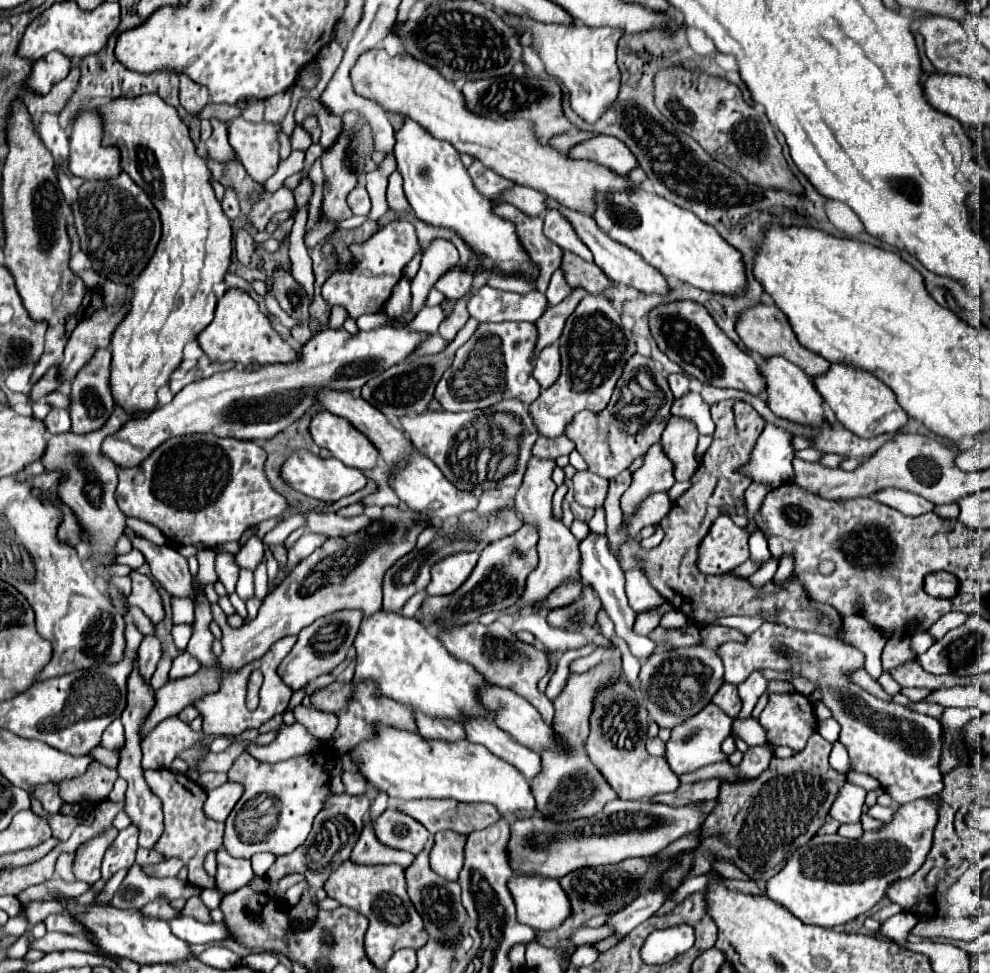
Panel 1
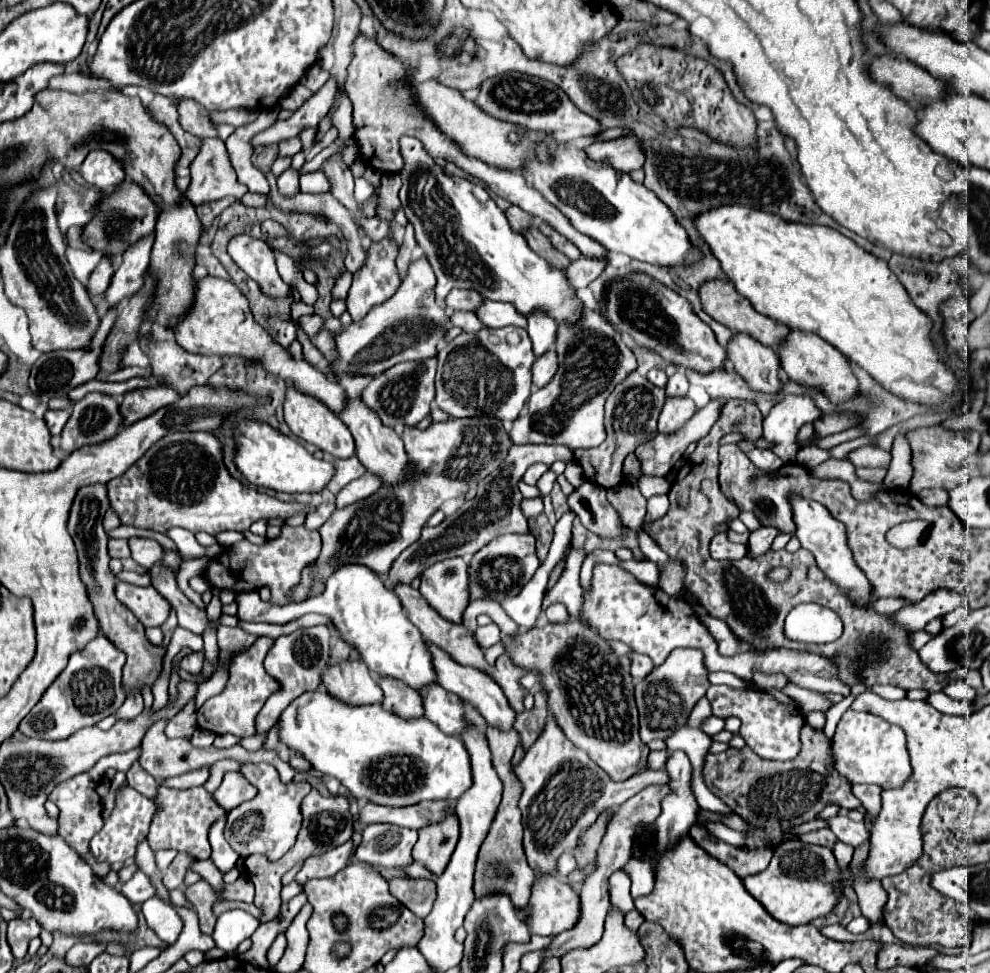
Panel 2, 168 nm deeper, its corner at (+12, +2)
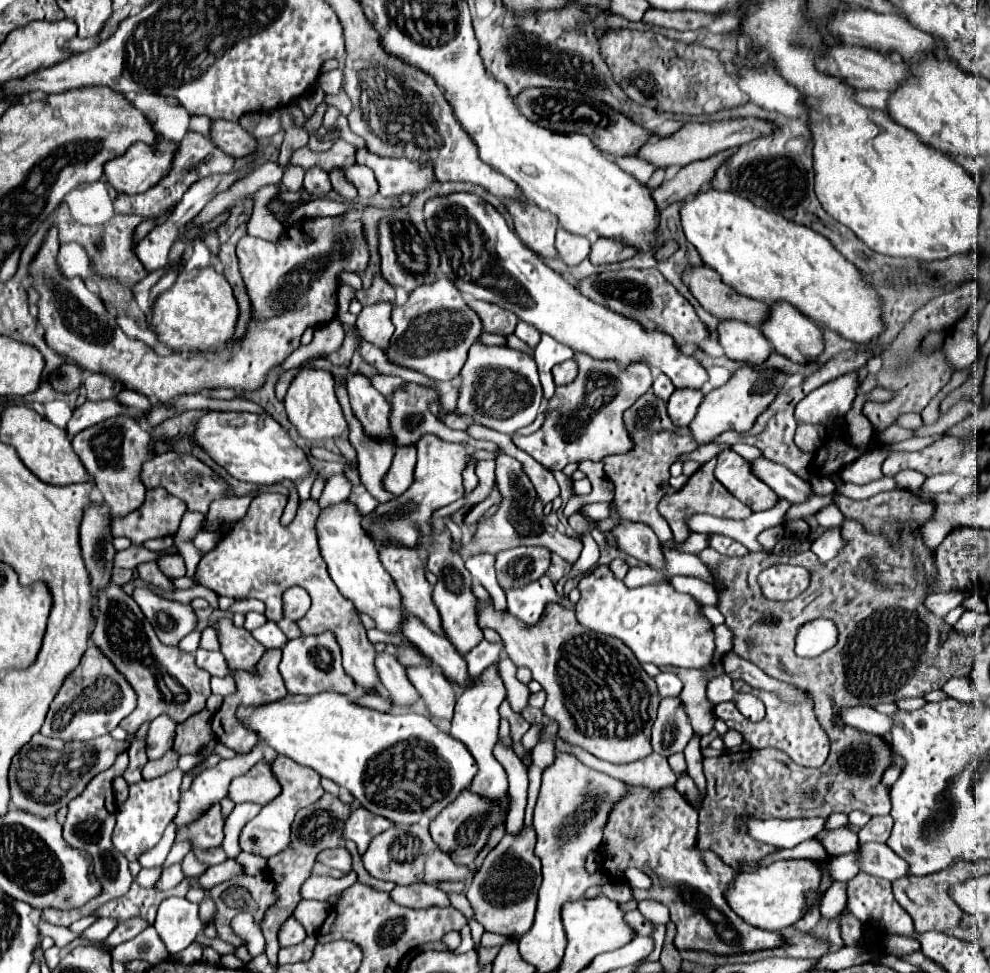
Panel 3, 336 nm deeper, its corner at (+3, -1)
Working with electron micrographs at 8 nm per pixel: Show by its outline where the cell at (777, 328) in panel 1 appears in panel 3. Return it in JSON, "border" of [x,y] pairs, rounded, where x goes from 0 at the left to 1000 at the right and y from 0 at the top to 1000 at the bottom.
{"border":[[[710,272],[694,276],[692,291],[698,297],[700,305],[726,330],[742,328],[767,336],[777,324],[777,316],[773,311],[763,311],[763,307],[744,303],[718,274]]]}

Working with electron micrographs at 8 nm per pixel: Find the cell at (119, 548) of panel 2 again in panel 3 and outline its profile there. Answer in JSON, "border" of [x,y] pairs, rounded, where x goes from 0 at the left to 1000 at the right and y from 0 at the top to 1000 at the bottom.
{"border":[[[153,503],[148,505],[148,511],[140,523],[126,529],[124,533],[114,533],[114,550],[116,552],[128,552],[132,560],[144,560],[151,554],[177,550],[183,538],[183,531],[187,527],[187,517],[183,513],[177,513],[175,509],[169,509],[165,503]]]}

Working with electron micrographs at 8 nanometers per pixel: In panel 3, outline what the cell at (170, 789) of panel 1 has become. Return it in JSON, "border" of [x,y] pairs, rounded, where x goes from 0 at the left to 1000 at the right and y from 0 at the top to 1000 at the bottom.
{"border":[[[213,827],[201,842],[181,850],[177,864],[191,864],[195,873],[223,871],[225,864],[225,834],[223,827]]]}

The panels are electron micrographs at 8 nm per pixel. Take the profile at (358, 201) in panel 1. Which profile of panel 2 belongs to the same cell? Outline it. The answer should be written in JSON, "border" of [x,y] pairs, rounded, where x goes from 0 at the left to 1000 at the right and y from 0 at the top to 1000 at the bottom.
{"border":[[[362,183],[362,185],[360,185],[358,199],[360,199],[360,206],[362,206],[362,208],[370,208],[378,197],[380,197],[380,193],[378,193],[374,187],[370,187],[368,183]]]}

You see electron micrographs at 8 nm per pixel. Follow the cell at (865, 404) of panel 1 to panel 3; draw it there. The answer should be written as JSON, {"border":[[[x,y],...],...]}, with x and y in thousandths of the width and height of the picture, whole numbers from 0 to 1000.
{"border":[[[793,311],[779,316],[777,328],[769,334],[769,340],[781,359],[801,373],[817,373],[831,365],[831,340]]]}

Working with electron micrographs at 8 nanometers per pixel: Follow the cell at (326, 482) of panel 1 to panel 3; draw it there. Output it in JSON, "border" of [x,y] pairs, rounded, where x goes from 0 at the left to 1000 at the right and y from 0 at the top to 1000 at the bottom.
{"border":[[[211,422],[199,433],[195,441],[195,451],[197,455],[205,457],[207,464],[241,494],[280,498],[290,492],[302,496],[310,492],[316,484],[310,466],[298,457],[292,445],[274,427],[268,424]]]}

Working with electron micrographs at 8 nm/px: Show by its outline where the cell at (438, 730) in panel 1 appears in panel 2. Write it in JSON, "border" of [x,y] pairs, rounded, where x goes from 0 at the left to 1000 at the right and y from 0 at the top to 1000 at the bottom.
{"border":[[[382,699],[382,705],[388,711],[386,726],[396,730],[408,738],[428,736],[426,717],[418,707],[410,707],[410,703],[402,703],[402,699]]]}

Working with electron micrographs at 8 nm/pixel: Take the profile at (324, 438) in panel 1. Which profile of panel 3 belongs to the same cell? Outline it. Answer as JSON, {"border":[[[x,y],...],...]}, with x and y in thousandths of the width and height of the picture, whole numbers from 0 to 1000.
{"border":[[[304,379],[302,385],[294,392],[294,398],[288,406],[288,420],[292,433],[300,439],[304,449],[320,453],[320,451],[338,451],[351,445],[351,433],[344,424],[336,396],[338,396],[336,385],[324,379]]]}

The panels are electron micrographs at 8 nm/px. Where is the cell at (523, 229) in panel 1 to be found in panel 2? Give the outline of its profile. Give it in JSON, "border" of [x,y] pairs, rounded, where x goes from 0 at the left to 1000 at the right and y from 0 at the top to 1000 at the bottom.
{"border":[[[515,212],[515,216],[511,218],[511,224],[513,224],[517,236],[521,236],[521,238],[525,238],[525,240],[527,240],[531,234],[537,232],[537,222],[531,220],[529,216],[525,216],[523,212]]]}

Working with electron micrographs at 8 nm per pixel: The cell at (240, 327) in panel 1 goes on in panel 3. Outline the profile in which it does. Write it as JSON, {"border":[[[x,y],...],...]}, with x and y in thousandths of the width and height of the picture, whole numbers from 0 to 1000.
{"border":[[[215,274],[183,279],[177,293],[155,313],[153,334],[161,350],[177,361],[223,361],[237,344],[241,313],[229,287]]]}

